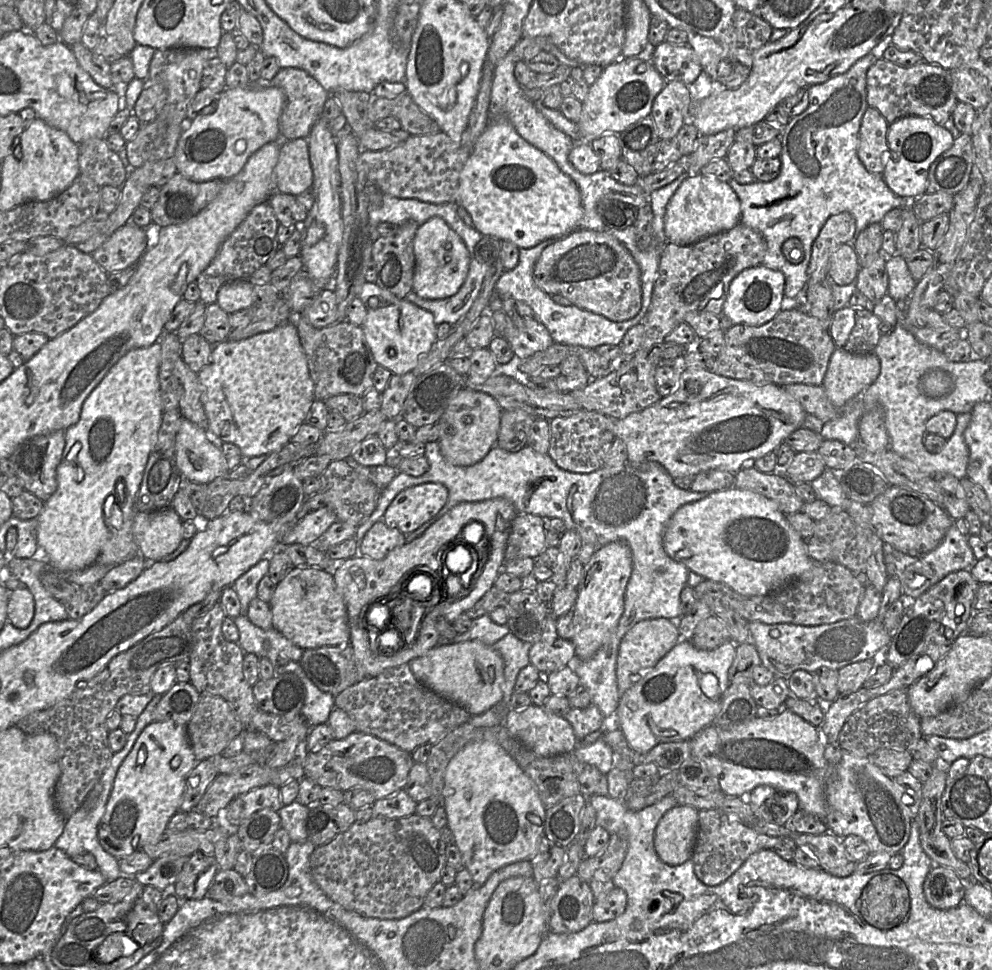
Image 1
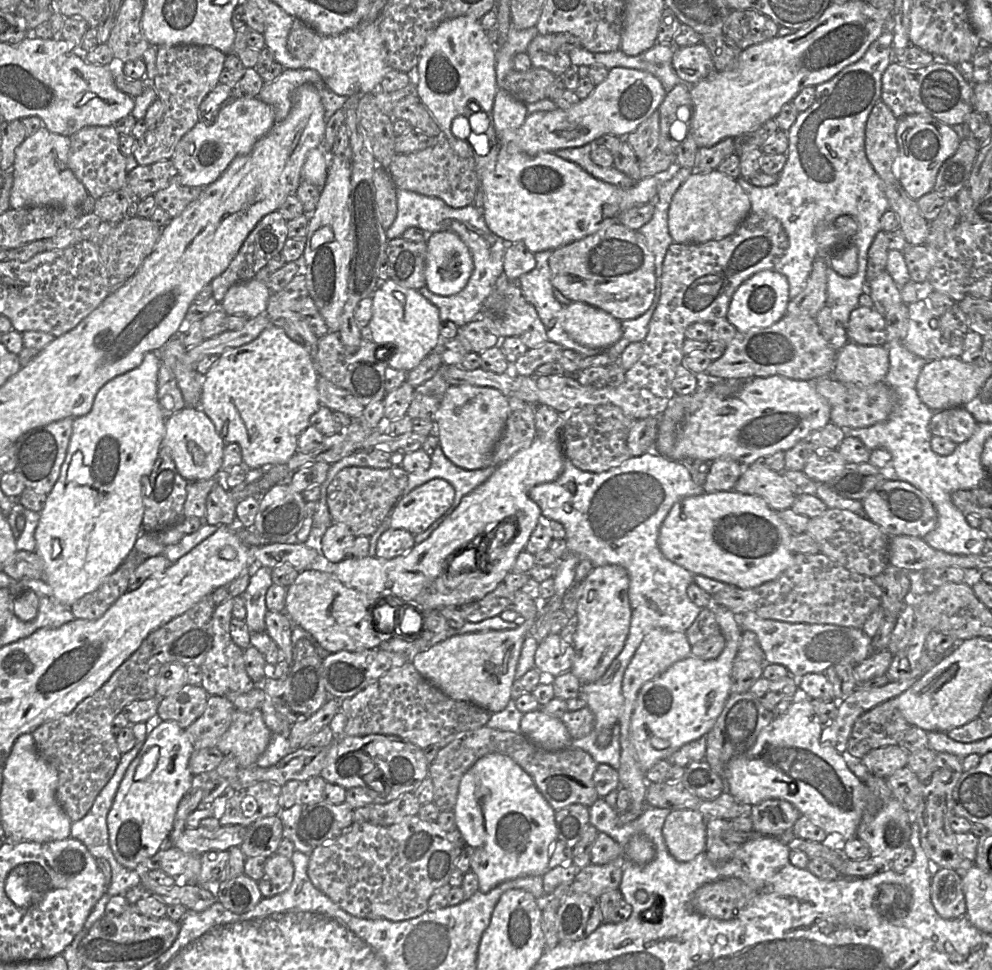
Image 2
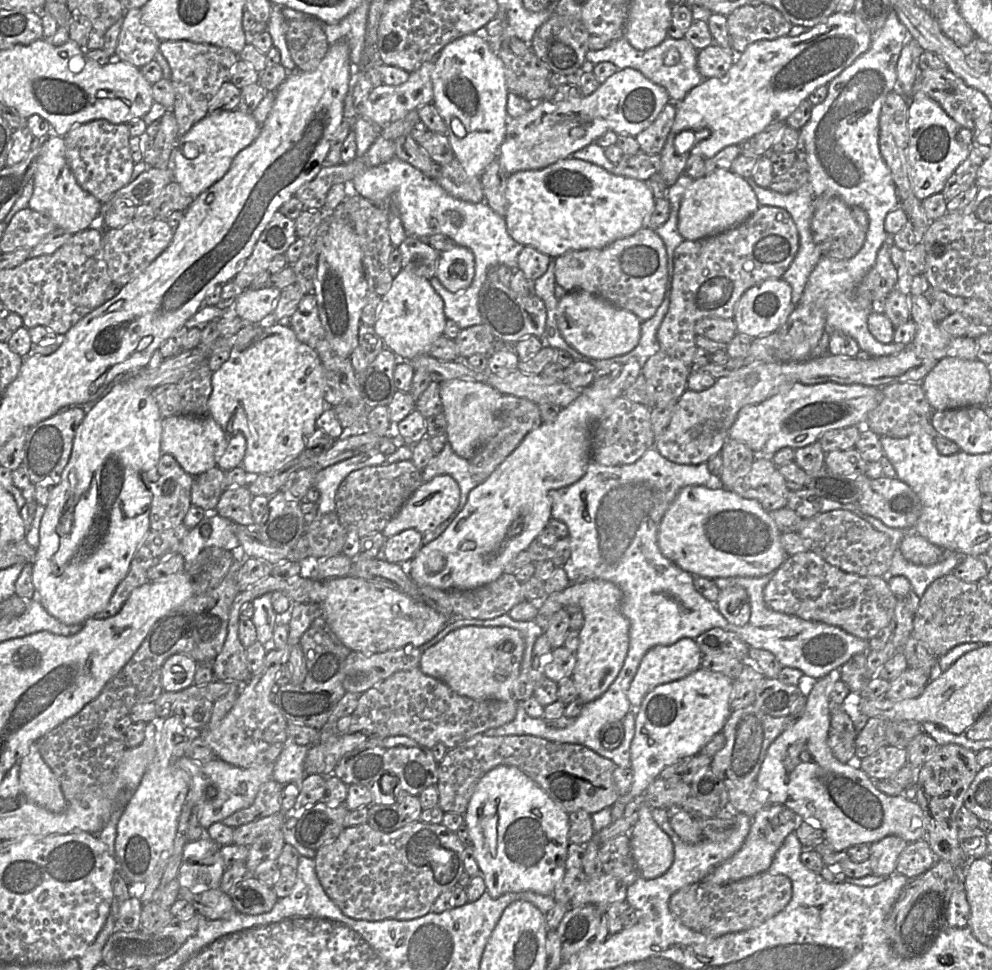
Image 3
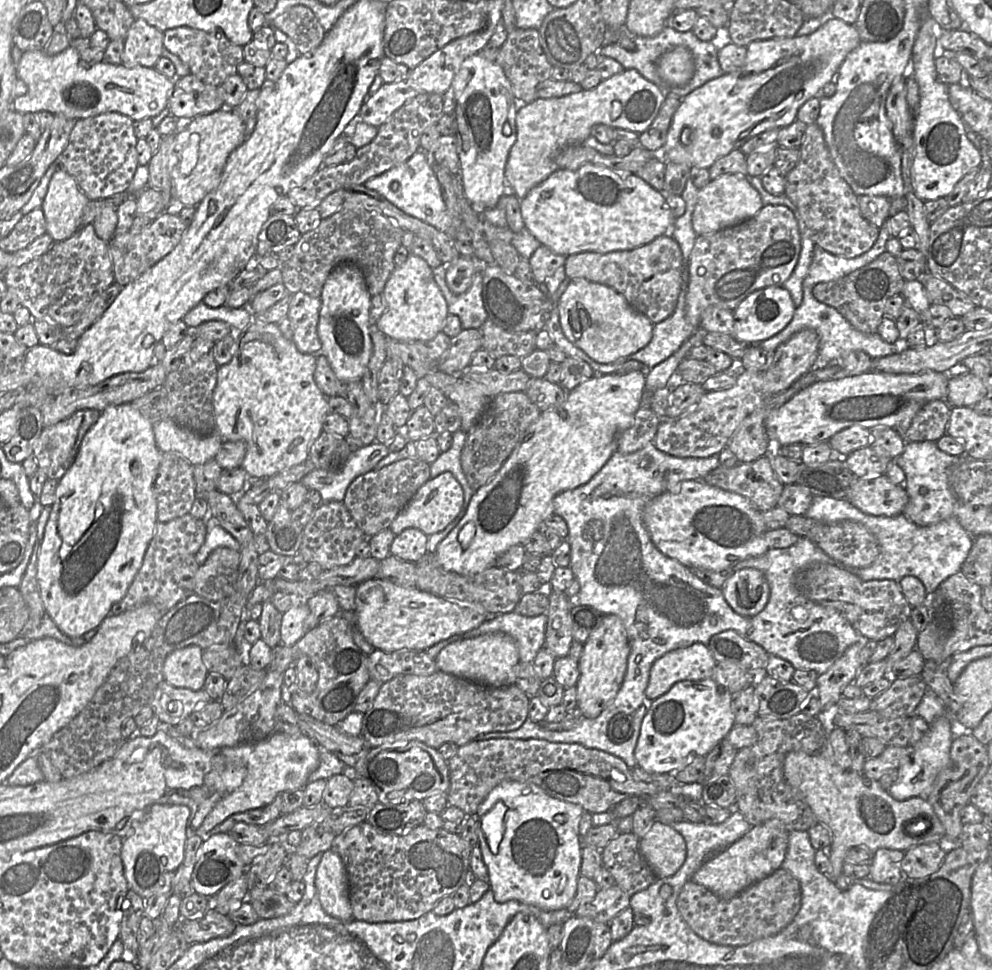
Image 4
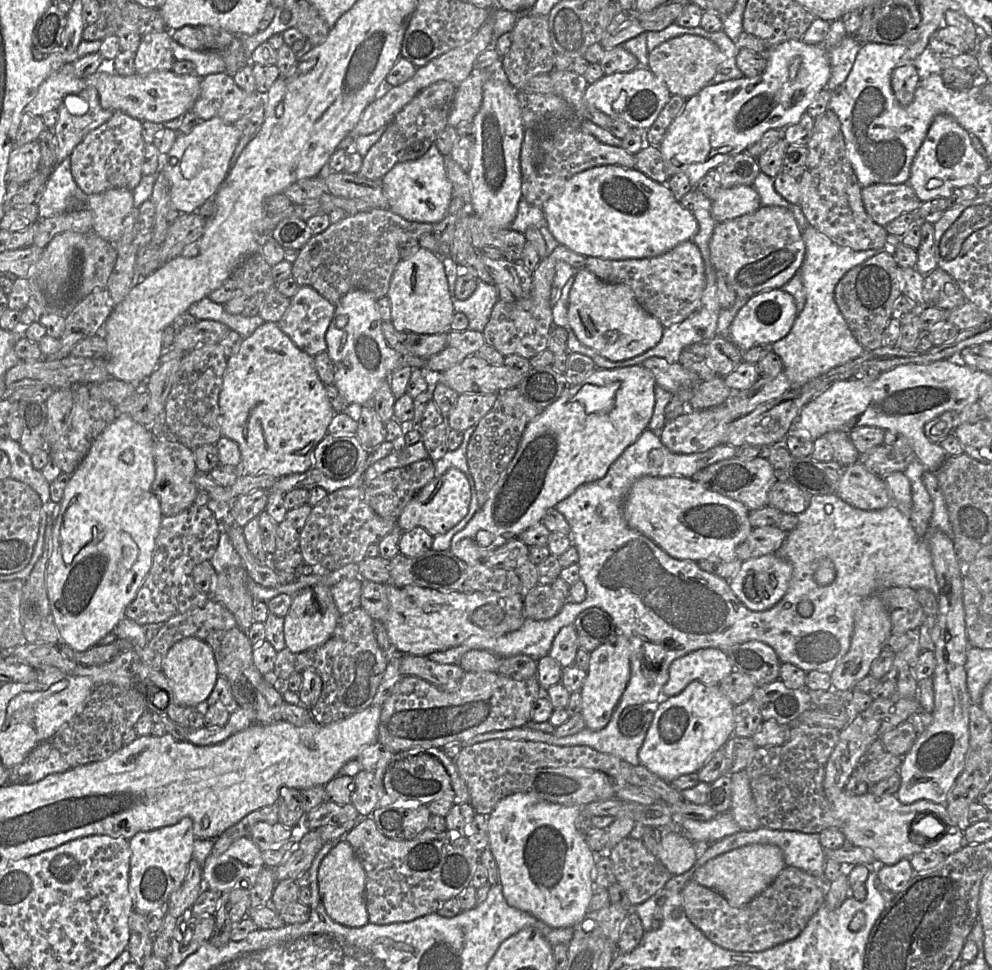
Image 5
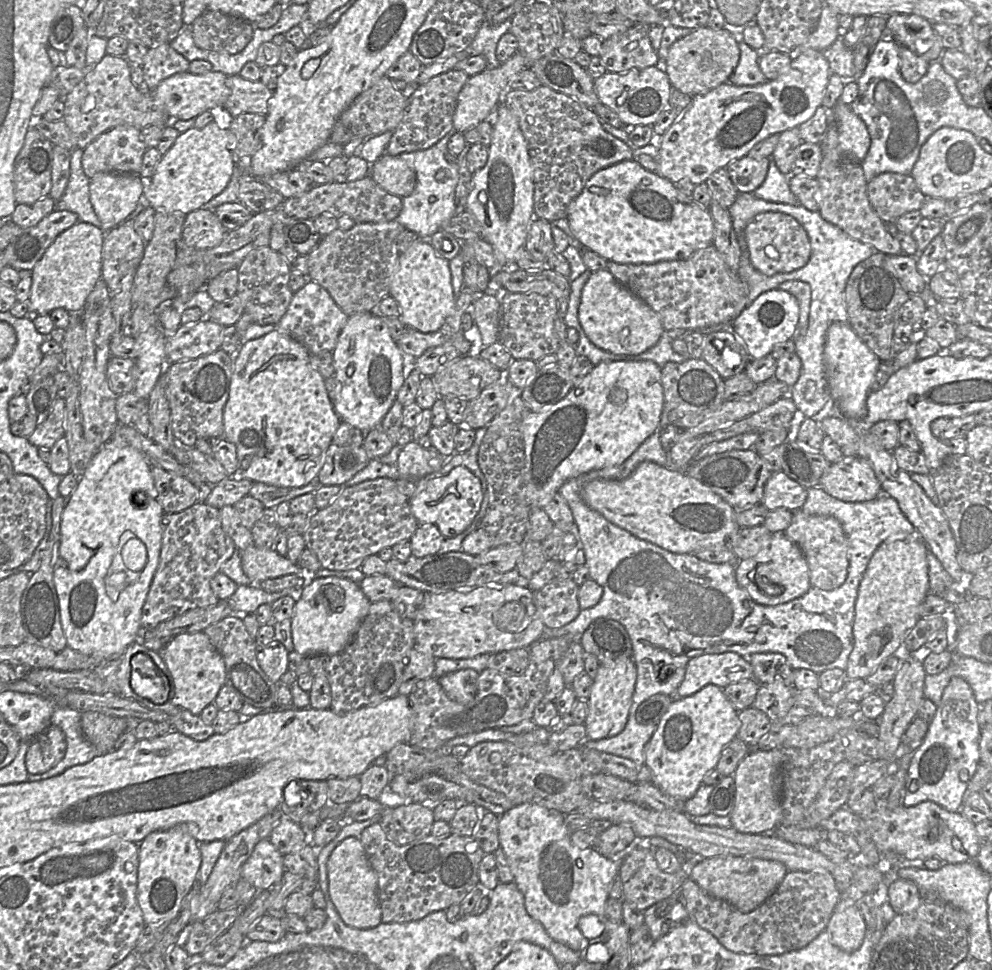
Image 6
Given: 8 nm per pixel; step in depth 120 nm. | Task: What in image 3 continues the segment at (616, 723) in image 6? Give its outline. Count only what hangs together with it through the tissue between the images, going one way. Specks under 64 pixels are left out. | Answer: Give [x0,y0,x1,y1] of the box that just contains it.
[535,579,629,703]

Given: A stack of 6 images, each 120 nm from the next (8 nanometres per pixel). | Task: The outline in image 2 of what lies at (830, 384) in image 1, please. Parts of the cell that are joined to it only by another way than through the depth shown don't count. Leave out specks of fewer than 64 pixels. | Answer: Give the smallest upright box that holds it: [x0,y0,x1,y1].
[831,341,888,386]

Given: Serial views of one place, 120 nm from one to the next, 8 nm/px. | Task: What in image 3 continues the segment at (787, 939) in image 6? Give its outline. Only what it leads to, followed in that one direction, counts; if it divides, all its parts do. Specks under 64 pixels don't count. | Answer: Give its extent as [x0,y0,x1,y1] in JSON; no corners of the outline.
[669,872,792,936]

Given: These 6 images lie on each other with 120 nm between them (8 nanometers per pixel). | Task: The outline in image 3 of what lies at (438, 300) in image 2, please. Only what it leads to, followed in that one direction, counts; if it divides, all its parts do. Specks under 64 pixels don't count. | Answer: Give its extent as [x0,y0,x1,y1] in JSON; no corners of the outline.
[352,158,524,329]

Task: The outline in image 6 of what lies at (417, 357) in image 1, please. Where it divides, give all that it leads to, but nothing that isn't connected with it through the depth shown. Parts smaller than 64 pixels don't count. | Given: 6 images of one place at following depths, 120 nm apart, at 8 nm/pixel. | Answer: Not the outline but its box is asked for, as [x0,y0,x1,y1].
[389,239,457,332]

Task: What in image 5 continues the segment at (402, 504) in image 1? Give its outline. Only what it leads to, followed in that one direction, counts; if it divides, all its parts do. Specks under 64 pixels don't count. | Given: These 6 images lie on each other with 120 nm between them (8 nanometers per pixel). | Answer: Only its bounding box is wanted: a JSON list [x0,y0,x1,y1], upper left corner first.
[397,468,471,537]

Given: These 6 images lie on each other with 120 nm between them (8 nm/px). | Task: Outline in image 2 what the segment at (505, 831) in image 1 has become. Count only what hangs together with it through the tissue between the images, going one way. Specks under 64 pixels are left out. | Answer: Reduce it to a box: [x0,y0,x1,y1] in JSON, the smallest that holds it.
[453,753,558,893]

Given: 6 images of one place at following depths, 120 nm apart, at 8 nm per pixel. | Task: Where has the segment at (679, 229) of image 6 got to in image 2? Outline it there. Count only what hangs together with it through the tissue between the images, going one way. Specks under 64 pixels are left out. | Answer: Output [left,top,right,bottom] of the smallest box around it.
[479,142,673,254]

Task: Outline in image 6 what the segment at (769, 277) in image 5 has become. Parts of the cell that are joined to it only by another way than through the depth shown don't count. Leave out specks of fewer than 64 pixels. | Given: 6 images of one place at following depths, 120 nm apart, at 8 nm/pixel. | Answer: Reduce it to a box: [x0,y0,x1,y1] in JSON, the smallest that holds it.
[745,212,811,276]

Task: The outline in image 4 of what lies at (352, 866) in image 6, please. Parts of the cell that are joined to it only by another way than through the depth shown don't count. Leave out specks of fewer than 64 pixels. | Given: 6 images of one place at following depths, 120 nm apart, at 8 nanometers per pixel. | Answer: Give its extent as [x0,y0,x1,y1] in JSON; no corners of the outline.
[315,849,353,921]

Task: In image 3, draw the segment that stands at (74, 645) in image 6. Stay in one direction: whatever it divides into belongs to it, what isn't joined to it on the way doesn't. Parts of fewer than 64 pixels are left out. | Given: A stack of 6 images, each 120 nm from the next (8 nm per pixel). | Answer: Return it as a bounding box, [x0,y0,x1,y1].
[32,373,164,625]

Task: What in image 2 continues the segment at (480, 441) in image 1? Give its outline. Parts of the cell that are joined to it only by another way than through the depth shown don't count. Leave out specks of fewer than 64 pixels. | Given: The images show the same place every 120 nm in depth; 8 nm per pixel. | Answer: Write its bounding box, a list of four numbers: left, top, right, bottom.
[435,385,509,470]

